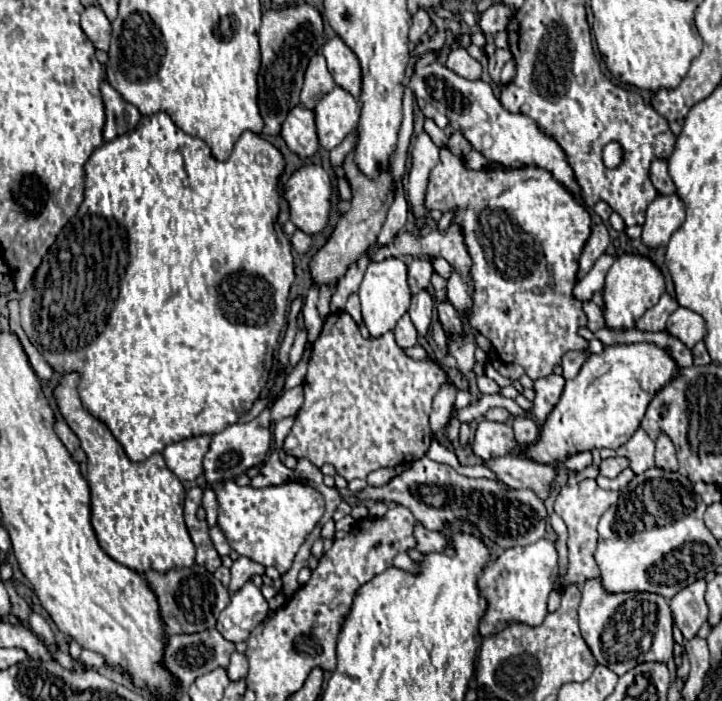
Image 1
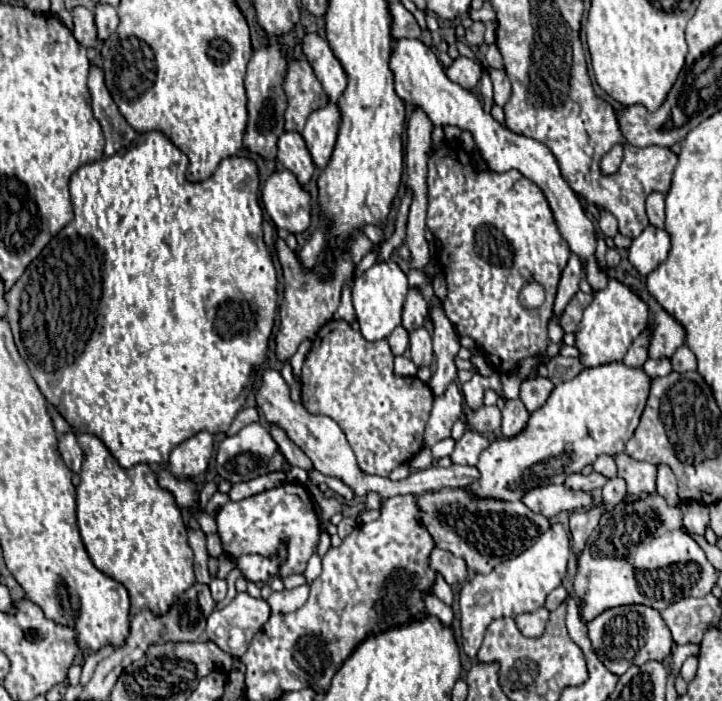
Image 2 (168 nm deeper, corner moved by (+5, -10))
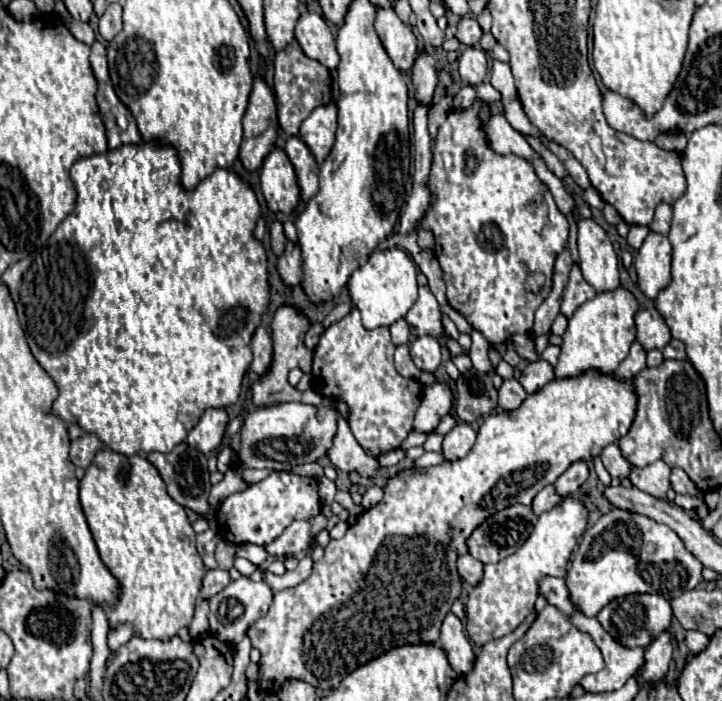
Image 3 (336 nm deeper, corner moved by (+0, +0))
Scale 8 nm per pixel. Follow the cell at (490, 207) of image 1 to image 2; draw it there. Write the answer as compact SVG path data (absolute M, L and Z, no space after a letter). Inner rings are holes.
M445 141L443 147L435 149L429 157L429 211L427 227L439 239L439 265L447 281L445 315L453 323L459 335L471 337L485 357L491 361L497 373L515 373L525 357L545 353L547 323L553 315L553 299L557 293L557 279L561 277L561 267L565 267L571 251L567 241L557 231L553 213L547 205L543 191L523 177L517 169L495 173L495 171L475 171L469 165L467 153L457 151L455 141ZM537 281L545 287L545 303L537 309L525 309L519 303L519 291L525 283Z

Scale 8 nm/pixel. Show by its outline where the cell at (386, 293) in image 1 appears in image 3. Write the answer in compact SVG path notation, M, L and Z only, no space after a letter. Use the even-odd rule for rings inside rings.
M402 249L374 251L370 259L352 273L348 281L348 289L354 305L362 313L362 325L366 329L388 327L394 321L402 319L418 297L416 265Z

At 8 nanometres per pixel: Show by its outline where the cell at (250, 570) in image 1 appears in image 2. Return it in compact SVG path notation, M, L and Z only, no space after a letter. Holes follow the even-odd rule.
M285 543L279 547L279 551L273 555L273 557L263 557L263 555L257 555L257 553L249 553L249 555L241 555L237 559L237 567L243 571L243 577L247 581L267 581L275 575L279 575L279 569L281 565L285 563L287 559L287 549L285 549Z

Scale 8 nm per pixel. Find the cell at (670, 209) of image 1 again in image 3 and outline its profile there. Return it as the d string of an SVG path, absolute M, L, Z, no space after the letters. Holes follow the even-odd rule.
M654 231L648 233L636 251L634 267L638 271L638 285L646 297L656 299L658 291L670 283L670 255L672 247L668 237Z

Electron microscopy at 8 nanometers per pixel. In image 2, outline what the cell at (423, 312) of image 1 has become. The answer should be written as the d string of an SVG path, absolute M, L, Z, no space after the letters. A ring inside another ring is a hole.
M425 327L411 331L409 333L409 351L411 351L411 361L417 367L429 367L433 361L433 345L431 345L431 335L427 333Z

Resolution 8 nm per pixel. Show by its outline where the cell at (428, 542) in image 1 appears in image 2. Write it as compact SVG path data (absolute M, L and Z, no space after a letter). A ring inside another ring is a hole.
M433 549L431 555L431 567L443 575L443 579L453 585L453 583L465 583L467 579L467 565L463 559L451 555L445 549Z

